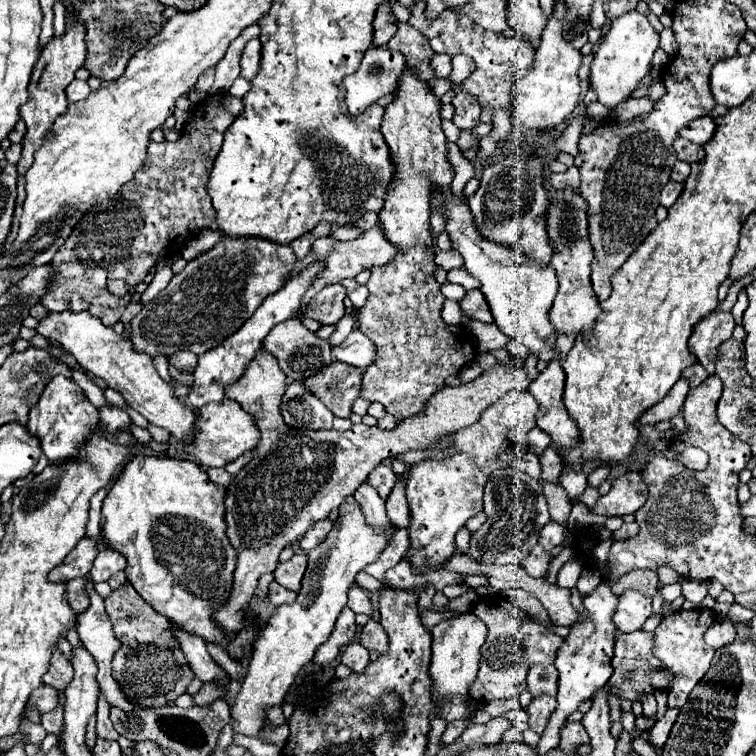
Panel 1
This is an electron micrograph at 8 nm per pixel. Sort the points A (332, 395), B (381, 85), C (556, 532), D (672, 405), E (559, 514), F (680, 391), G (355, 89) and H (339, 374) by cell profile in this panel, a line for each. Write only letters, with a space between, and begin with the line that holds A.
A H
B G
C
D F
E

